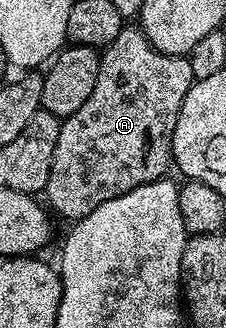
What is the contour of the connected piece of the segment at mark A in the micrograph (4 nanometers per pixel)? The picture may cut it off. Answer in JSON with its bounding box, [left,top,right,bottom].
[46,25,196,220]

